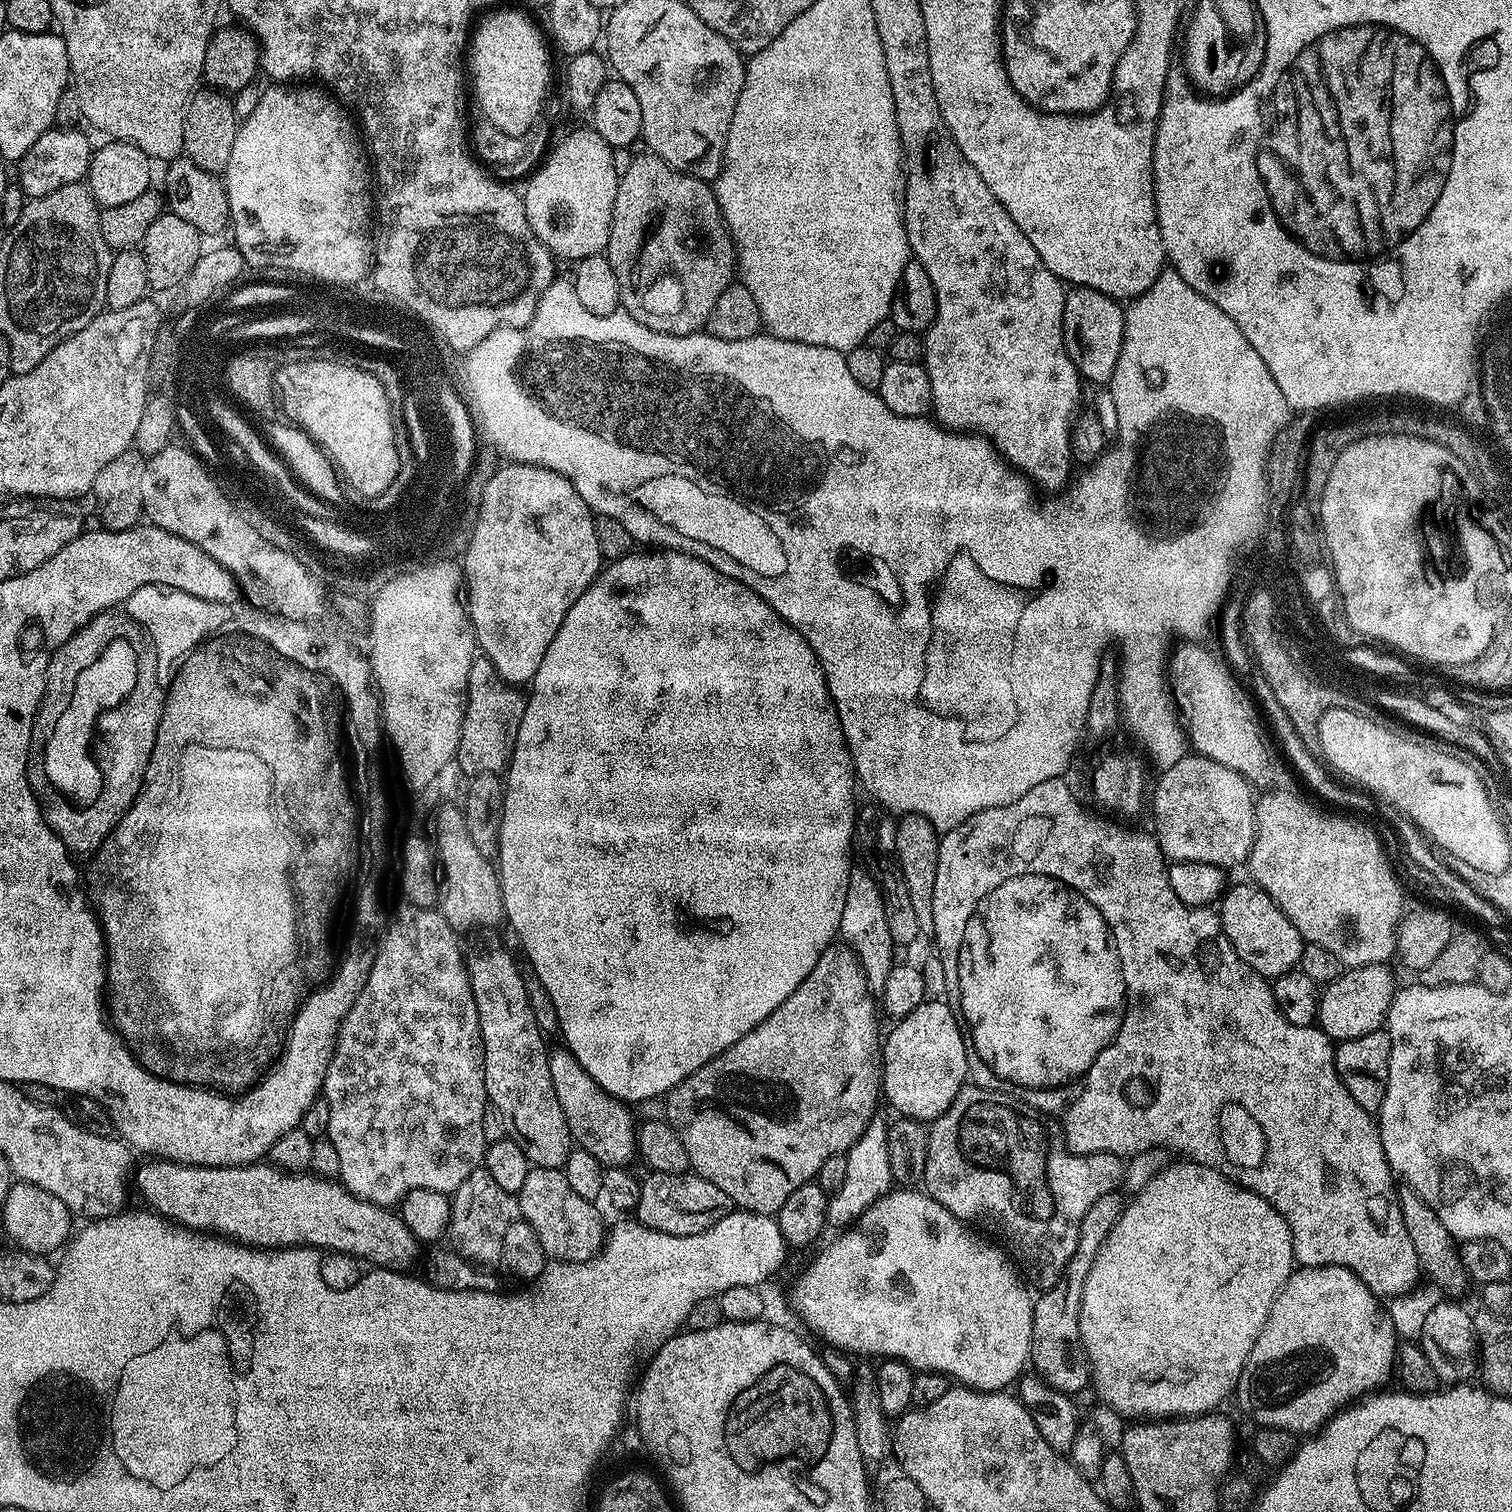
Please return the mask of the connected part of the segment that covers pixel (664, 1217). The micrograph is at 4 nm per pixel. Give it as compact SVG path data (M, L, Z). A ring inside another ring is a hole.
M691 1170L678 1174L652 1172L648 1177L643 1177L634 1216L650 1230L685 1236L710 1230L714 1222L722 1222L722 1218L726 1218L726 1214L733 1211L733 1208L731 1198L723 1190L718 1190L714 1182L696 1175Z

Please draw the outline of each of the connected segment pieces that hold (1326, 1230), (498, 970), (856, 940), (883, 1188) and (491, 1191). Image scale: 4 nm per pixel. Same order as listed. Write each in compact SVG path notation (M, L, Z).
M1061 778L1041 782L1039 786L1034 786L1034 790L1030 790L1030 794L1022 794L1022 798L1018 798L1018 802L982 810L971 816L966 822L954 826L954 830L945 832L939 837L940 849L938 850L933 898L934 943L936 943L937 950L940 951L940 968L944 971L942 972L942 982L950 982L950 987L946 989L946 996L949 996L947 999L954 1005L955 1011L962 1021L963 1031L966 1033L968 1075L971 1083L977 1088L985 1088L991 1092L1003 1092L1005 1097L1015 1098L1021 1105L1027 1106L1037 1113L1049 1112L1052 1118L1055 1118L1062 1125L1064 1138L1068 1141L1069 1148L1082 1156L1091 1156L1093 1152L1105 1152L1111 1156L1131 1158L1137 1156L1142 1150L1150 1150L1151 1148L1167 1148L1173 1153L1185 1152L1188 1155L1185 1157L1191 1163L1210 1166L1214 1170L1218 1170L1228 1179L1240 1185L1241 1188L1266 1198L1266 1202L1270 1202L1270 1206L1274 1206L1274 1210L1278 1210L1278 1214L1282 1214L1286 1218L1286 1222L1292 1231L1297 1265L1305 1268L1313 1268L1314 1266L1349 1268L1378 1298L1401 1296L1404 1292L1411 1291L1421 1279L1419 1276L1422 1276L1422 1269L1418 1254L1414 1250L1414 1242L1410 1242L1410 1234L1406 1234L1406 1226L1402 1222L1402 1210L1396 1201L1397 1189L1394 1184L1392 1188L1394 1168L1388 1162L1388 1153L1382 1146L1380 1129L1373 1113L1362 1110L1362 1106L1358 1106L1358 1102L1354 1102L1354 1098L1350 1098L1346 1086L1342 1086L1342 1082L1336 1077L1333 1041L1328 1039L1328 1035L1319 1026L1307 1028L1286 1022L1282 1010L1278 1010L1278 1002L1274 1002L1271 983L1238 958L1234 946L1230 946L1230 942L1222 930L1219 915L1208 906L1191 908L1189 904L1182 902L1182 898L1178 898L1178 894L1174 894L1168 877L1166 857L1160 849L1160 843L1156 841L1155 835L1148 833L1147 836L1144 832L1130 832L1110 821L1113 819L1106 818L1108 820L1102 821L1090 816L1083 806L1072 797L1072 792L1068 789L1066 781L1067 779Z
M476 948L466 956L470 990L474 994L474 1006L478 1006L478 1022L484 1043L484 1077L489 1105L500 1111L500 1120L504 1123L507 1139L522 1146L529 1165L538 1168L563 1169L568 1155L574 1147L574 1141L566 1114L558 1106L558 1094L554 1094L554 1082L550 1082L550 1048L547 1048L546 1037L541 1032L538 1022L534 1022L534 1010L522 982L521 965L504 948Z
M854 870L850 874L850 886L846 890L846 907L842 909L838 936L858 958L868 988L873 994L883 993L886 978L890 978L890 970L894 963L892 957L894 945L890 938L890 926L886 926L885 899L885 893L880 893L880 888L870 873Z
M874 1118L866 1126L866 1130L858 1138L853 1148L846 1153L846 1178L835 1191L831 1193L828 1201L827 1223L836 1230L844 1230L856 1223L860 1216L874 1202L888 1195L894 1181L890 1170L890 1150L888 1149L889 1125Z
M481 1166L475 1168L470 1178L466 1178L466 1182L456 1188L451 1201L452 1217L447 1234L451 1247L477 1265L497 1263L502 1254L502 1238L506 1238L506 1229L510 1227L518 1208L513 1193L502 1190L502 1186L494 1182L490 1170Z

